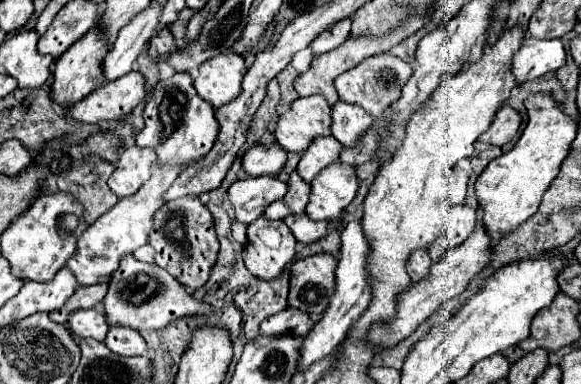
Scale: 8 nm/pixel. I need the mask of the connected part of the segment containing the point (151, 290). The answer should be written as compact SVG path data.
M125 255L123 263L119 263L119 265L121 267L117 267L115 275L111 275L111 279L109 279L107 295L103 297L105 315L107 315L107 321L111 327L123 325L123 327L131 327L135 331L163 329L179 317L211 313L211 309L213 309L207 303L193 299L191 293L187 289L183 289L183 285L177 279L173 279L167 271L163 271L157 265L141 263L133 255Z

